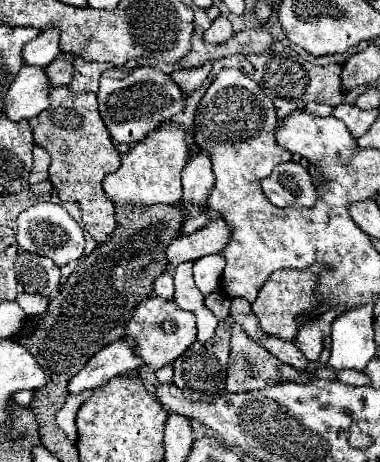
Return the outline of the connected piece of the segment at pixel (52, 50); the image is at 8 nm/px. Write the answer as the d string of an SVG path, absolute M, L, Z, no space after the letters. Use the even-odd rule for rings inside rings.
M50 28L38 34L38 38L30 40L22 50L22 60L26 66L46 68L58 56L58 30Z

